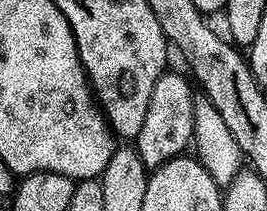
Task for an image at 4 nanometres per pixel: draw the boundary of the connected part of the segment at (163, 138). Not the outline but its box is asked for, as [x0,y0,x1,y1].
[132,69,196,169]

